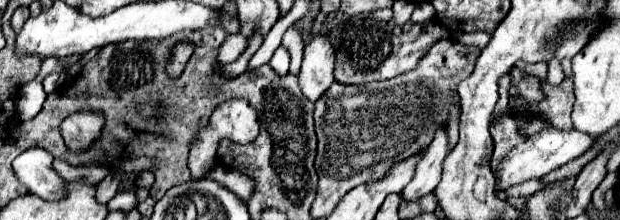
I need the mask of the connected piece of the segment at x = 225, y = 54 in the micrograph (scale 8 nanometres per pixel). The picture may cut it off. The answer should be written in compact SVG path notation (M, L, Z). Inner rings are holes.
M238 33L234 37L228 35L218 53L220 63L234 63L246 51L246 47L248 47L248 41L244 37L238 37Z

